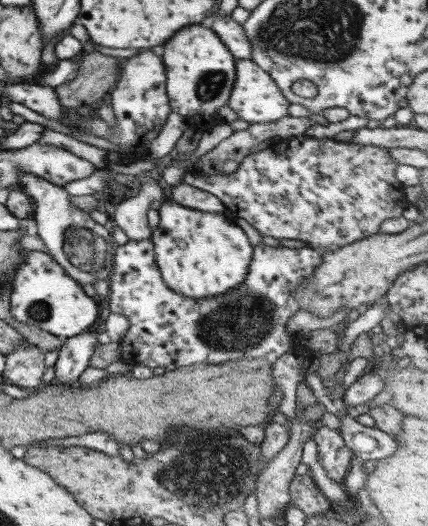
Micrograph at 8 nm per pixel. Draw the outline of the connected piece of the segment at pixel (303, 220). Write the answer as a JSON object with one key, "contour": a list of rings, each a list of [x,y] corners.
{"contour":[[[302,136],[299,137],[286,137],[280,139],[280,141],[270,144],[268,149],[261,150],[259,152],[250,153],[244,157],[244,160],[240,163],[240,166],[230,174],[215,174],[210,176],[196,175],[192,172],[186,172],[182,176],[182,183],[189,184],[190,186],[198,187],[199,189],[211,192],[215,194],[225,206],[226,210],[230,212],[236,218],[244,218],[248,224],[251,224],[260,234],[266,236],[272,236],[282,240],[302,240],[307,242],[309,246],[317,251],[321,252],[334,252],[343,246],[350,245],[358,240],[365,239],[368,236],[372,236],[380,232],[380,224],[384,220],[390,220],[390,218],[400,218],[402,212],[410,205],[404,193],[404,187],[401,186],[400,181],[396,178],[396,162],[389,155],[389,151],[384,147],[362,145],[354,143],[343,143],[342,141],[336,141],[333,138],[328,137],[316,138]]]}

